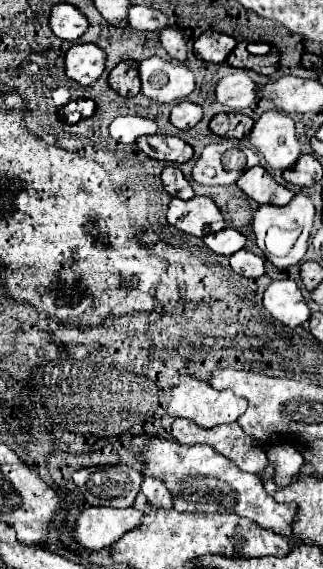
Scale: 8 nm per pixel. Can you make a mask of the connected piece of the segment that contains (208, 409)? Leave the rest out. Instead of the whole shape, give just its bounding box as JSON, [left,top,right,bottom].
[166,377,242,429]

